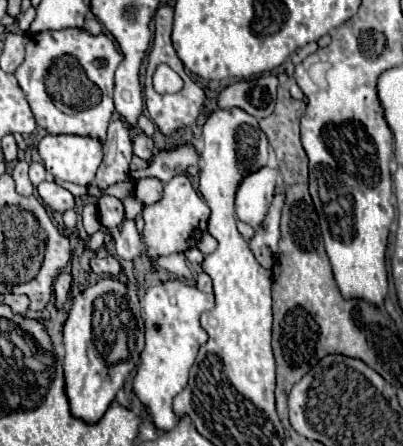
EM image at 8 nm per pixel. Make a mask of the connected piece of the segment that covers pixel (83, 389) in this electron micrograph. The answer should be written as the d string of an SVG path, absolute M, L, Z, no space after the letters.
M102 275L94 285L78 293L64 323L64 347L70 411L86 423L96 423L114 401L128 373L138 365L144 347L144 319L136 289L112 275Z

